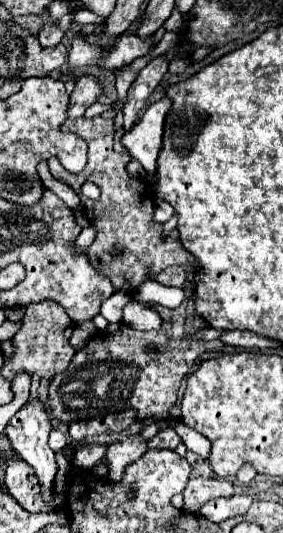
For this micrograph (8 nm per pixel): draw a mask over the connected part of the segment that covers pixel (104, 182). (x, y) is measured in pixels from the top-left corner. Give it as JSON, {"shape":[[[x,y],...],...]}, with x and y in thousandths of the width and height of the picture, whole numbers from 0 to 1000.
{"shape":[[[293,220],[293,223],[244,223],[244,227],[223,235],[223,246],[258,246],[258,250],[272,250],[279,257],[293,257],[293,261],[307,265],[307,272],[314,272],[314,306],[300,310],[300,317],[293,317],[279,328],[258,328],[258,325],[230,321],[201,298],[173,298],[166,306],[173,306],[180,328],[187,328],[194,336],[237,343],[265,362],[279,362],[279,355],[286,355],[286,347],[293,347],[300,340],[322,340],[322,343],[336,343],[336,347],[357,355],[350,377],[322,377],[322,373],[279,366],[286,377],[293,377],[307,411],[314,411],[322,422],[343,430],[343,448],[336,448],[336,456],[329,456],[329,460],[314,463],[314,471],[307,471],[307,478],[314,478],[314,486],[322,486],[322,497],[329,497],[343,508],[371,512],[371,516],[399,527],[399,535],[406,535],[413,546],[449,546],[449,550],[470,550],[477,538],[491,538],[491,535],[505,531],[512,512],[519,512],[519,508],[512,508],[519,497],[534,497],[534,523],[548,523],[555,508],[576,508],[576,505],[590,505],[590,501],[604,501],[604,497],[675,497],[675,501],[689,501],[689,486],[682,486],[682,478],[668,478],[668,475],[647,467],[625,433],[611,433],[611,437],[597,441],[597,448],[583,448],[583,452],[569,448],[569,418],[548,418],[548,415],[541,415],[541,373],[534,373],[534,358],[541,358],[541,355],[534,355],[534,347],[527,347],[512,336],[484,336],[484,340],[477,340],[477,336],[442,321],[442,310],[463,302],[456,291],[428,291],[428,287],[406,287],[406,283],[399,283],[399,250],[406,250],[406,246],[399,246],[399,227],[392,227],[392,223],[364,223],[364,220],[329,220],[329,223],[300,223],[300,220]]]}

